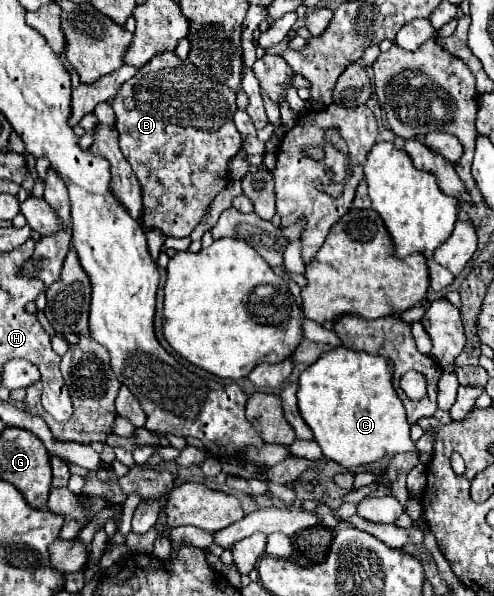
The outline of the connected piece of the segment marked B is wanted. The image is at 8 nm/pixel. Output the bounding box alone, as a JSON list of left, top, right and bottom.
[113,51,241,237]

